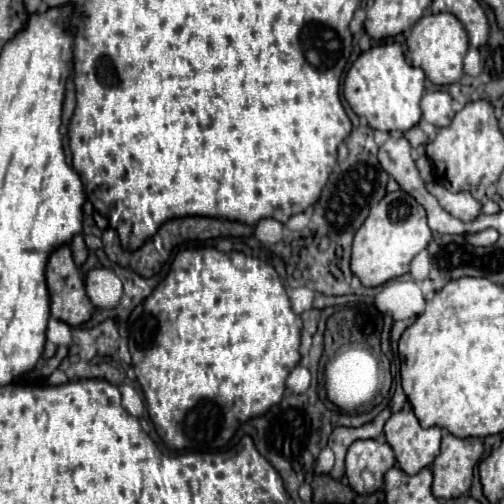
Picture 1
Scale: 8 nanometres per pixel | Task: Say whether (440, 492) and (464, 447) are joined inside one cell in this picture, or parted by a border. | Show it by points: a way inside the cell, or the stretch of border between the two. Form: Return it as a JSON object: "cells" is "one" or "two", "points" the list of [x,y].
{"cells":"one","points":[[441,492],[456,477]]}

